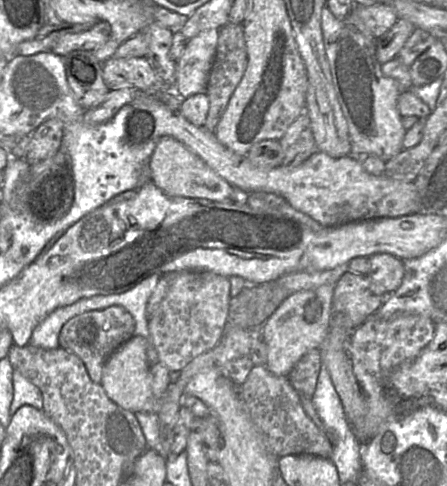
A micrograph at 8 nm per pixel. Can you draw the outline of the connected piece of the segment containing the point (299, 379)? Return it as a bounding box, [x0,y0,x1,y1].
[287,350,322,398]

